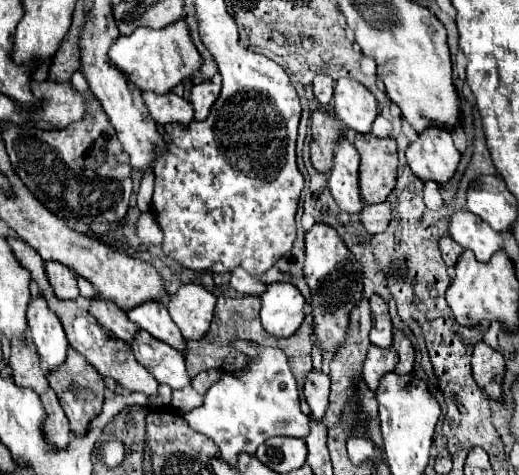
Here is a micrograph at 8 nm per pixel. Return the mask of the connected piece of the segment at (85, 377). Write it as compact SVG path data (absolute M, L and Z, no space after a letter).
M69 350L67 354L67 360L65 364L61 366L59 372L53 372L47 376L51 388L55 390L59 402L61 402L61 408L65 410L65 416L69 420L69 426L71 426L71 432L79 438L83 438L87 434L87 428L89 428L89 422L93 418L99 416L101 412L101 404L103 404L103 396L105 396L105 382L103 382L103 376L97 374L97 370L85 360L85 356L77 354L75 350Z

